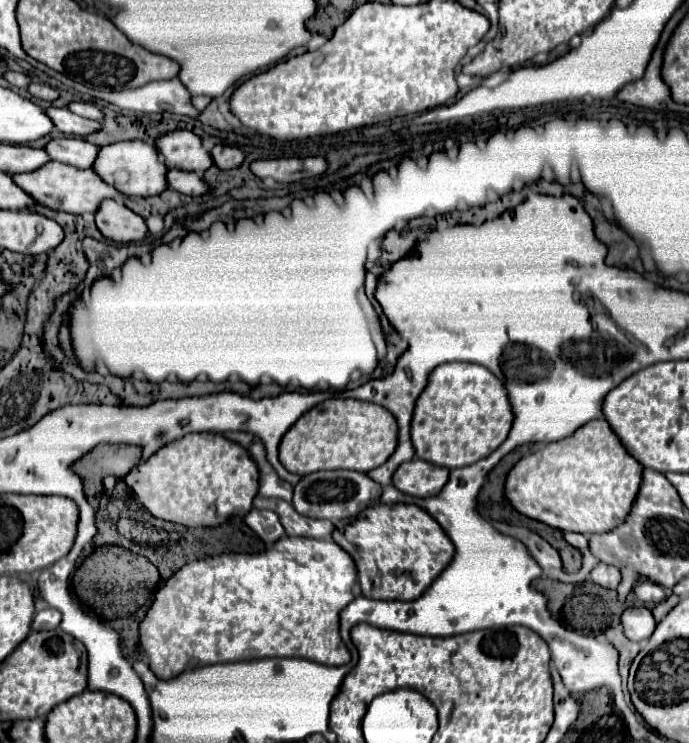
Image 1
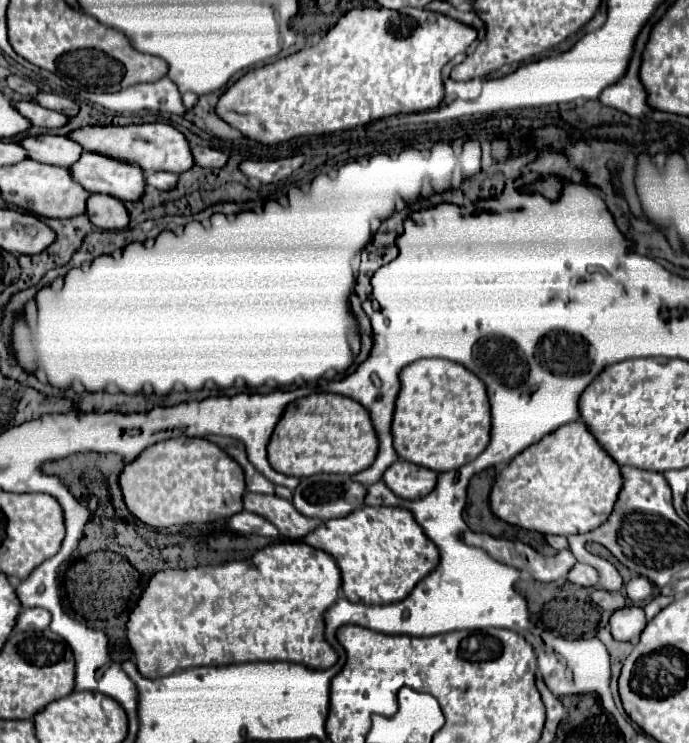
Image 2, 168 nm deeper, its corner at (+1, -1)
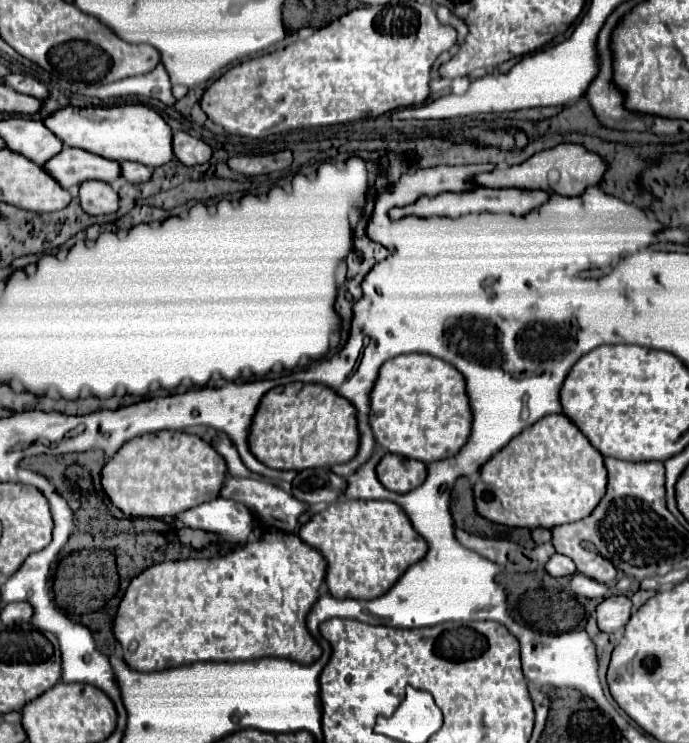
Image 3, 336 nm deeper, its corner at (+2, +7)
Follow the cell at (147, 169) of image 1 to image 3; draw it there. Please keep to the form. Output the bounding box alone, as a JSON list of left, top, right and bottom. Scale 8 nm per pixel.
[42,148,120,188]

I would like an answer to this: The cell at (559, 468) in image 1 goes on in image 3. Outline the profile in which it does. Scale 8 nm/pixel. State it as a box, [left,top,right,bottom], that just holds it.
[474,414,606,528]

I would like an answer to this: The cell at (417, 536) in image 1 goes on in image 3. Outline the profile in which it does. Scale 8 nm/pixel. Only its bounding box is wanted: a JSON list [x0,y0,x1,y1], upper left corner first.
[298,500,428,600]

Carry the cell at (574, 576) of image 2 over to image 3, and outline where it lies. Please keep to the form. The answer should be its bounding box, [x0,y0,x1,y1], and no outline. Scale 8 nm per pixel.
[544,554,576,576]

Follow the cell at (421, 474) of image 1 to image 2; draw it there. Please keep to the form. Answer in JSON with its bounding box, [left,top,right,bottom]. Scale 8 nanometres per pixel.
[383,460,439,500]

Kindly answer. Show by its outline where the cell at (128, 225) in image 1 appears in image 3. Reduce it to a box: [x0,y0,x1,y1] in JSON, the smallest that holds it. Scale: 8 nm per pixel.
[80,180,118,216]

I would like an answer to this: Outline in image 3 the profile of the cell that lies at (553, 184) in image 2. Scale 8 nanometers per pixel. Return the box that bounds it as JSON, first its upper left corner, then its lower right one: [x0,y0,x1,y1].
[468,142,608,196]

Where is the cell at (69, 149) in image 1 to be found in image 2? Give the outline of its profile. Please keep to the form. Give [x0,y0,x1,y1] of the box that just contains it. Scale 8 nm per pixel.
[23,136,83,166]

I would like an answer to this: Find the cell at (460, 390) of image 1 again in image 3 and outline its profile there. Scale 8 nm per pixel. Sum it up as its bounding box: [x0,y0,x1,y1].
[370,354,472,464]

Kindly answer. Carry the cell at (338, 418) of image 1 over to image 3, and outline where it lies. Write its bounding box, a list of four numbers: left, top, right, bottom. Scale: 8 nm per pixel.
[248,382,358,470]

